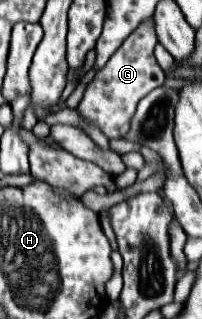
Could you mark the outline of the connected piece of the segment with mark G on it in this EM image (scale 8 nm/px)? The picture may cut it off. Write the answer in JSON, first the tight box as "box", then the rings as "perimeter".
{"box":[78,20,164,138],"perimeter":[[[144,20],[122,42],[122,46],[112,54],[106,66],[100,68],[94,80],[88,84],[84,98],[78,106],[78,112],[86,120],[100,126],[106,138],[124,138],[124,132],[128,132],[128,120],[132,118],[132,112],[136,112],[136,104],[140,102],[140,98],[144,98],[154,88],[164,84],[164,70],[156,64],[156,58],[154,58],[156,42],[158,40],[154,32],[154,22]]]}

